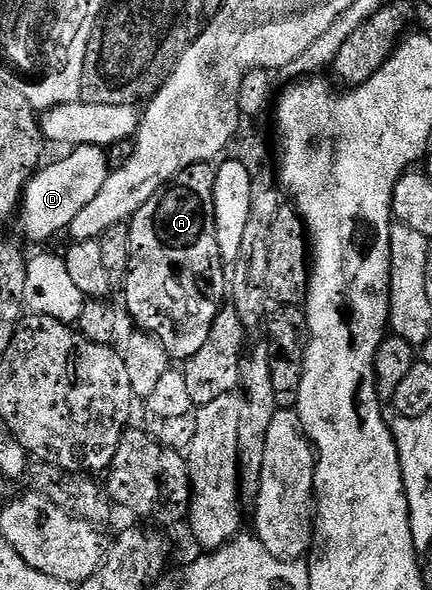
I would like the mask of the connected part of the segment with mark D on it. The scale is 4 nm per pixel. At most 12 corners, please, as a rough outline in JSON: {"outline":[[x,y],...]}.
{"outline":[[77,147],[31,176],[23,231],[66,232],[101,193],[107,151]]}

